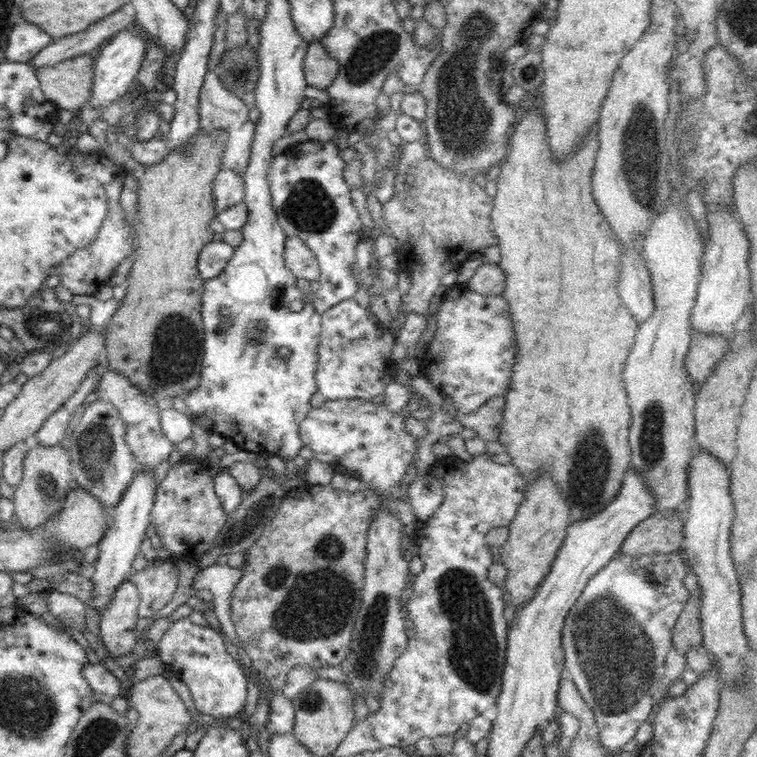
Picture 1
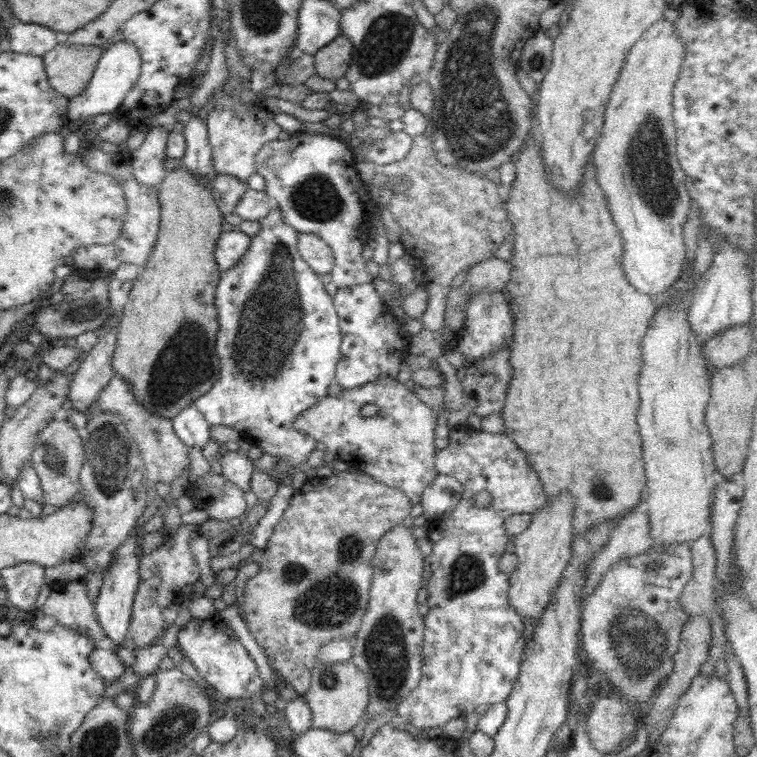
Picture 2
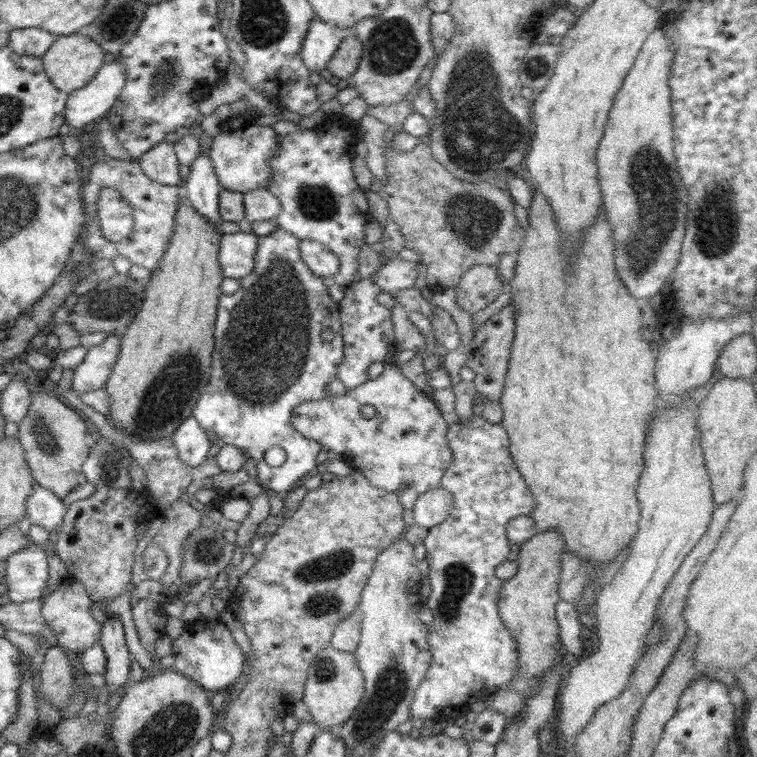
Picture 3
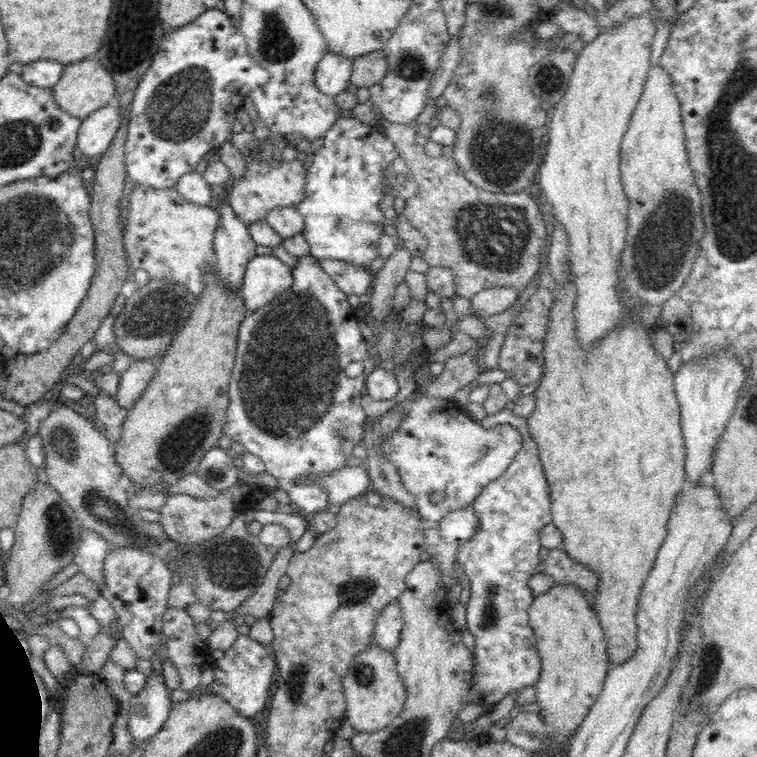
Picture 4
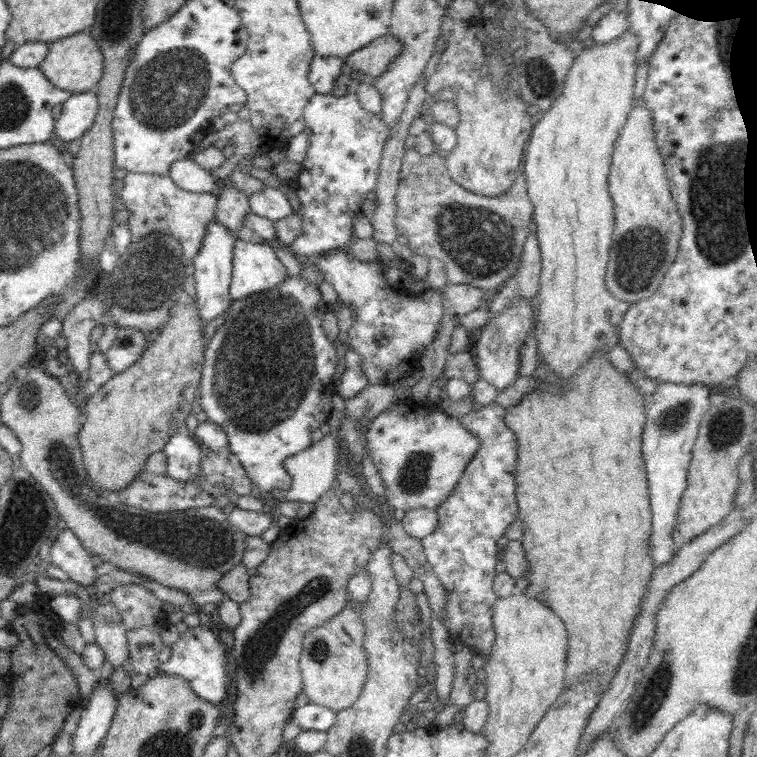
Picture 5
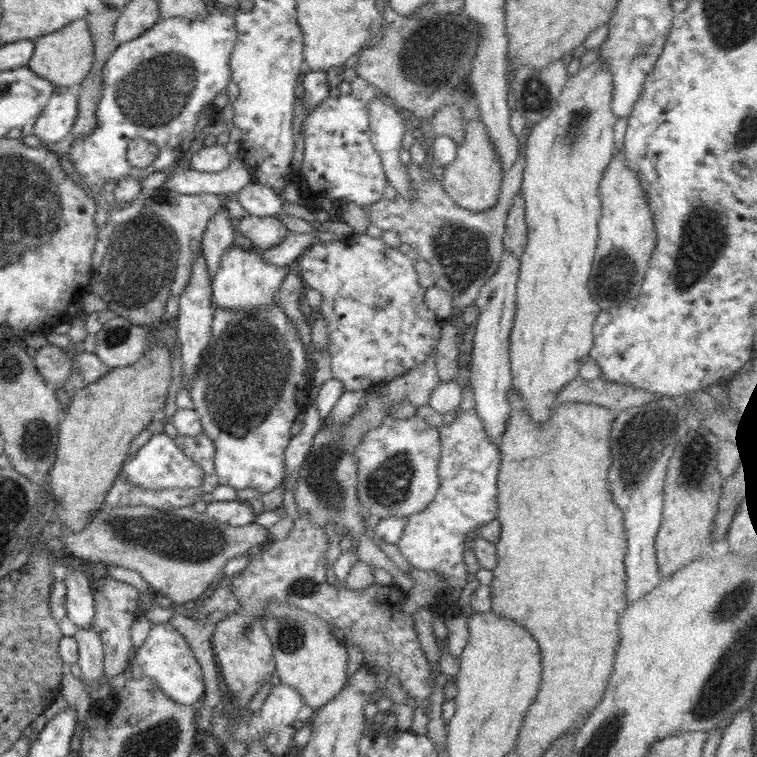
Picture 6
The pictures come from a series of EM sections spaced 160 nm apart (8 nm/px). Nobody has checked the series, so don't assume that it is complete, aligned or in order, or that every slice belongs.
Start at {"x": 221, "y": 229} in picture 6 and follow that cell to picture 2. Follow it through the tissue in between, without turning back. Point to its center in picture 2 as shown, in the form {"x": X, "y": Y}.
{"x": 237, "y": 132}

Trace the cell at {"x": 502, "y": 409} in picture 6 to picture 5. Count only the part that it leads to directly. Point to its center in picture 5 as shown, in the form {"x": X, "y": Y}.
{"x": 498, "y": 345}

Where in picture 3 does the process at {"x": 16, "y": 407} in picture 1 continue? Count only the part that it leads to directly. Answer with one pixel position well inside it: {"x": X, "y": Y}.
{"x": 10, "y": 479}

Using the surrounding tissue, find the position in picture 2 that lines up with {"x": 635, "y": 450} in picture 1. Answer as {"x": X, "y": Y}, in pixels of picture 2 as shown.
{"x": 650, "y": 432}

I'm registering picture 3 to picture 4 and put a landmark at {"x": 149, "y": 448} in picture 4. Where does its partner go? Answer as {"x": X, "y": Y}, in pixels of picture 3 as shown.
{"x": 120, "y": 425}

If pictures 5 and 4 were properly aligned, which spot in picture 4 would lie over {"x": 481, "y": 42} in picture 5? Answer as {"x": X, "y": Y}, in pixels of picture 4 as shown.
{"x": 492, "y": 49}

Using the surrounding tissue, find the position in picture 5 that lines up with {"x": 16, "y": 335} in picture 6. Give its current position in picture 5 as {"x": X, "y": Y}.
{"x": 33, "y": 343}

